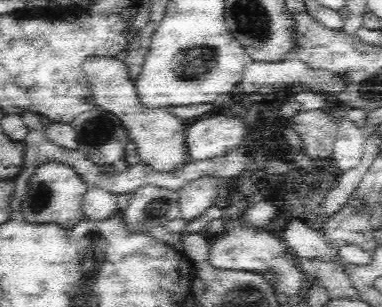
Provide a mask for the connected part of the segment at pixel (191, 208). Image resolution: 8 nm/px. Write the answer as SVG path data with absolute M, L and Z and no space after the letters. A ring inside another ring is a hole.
M203 177L178 190L179 218L187 222L203 216L215 204L217 184L213 177Z

